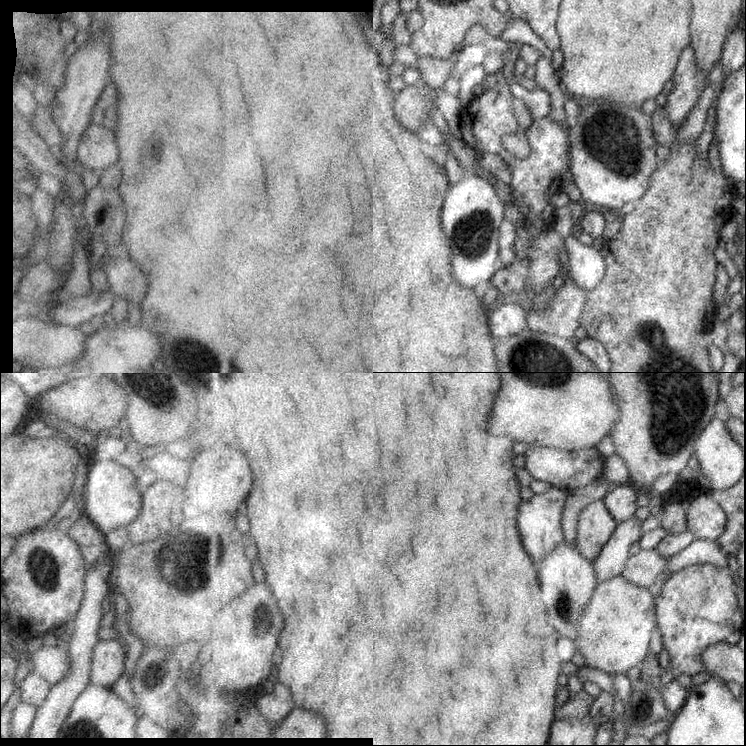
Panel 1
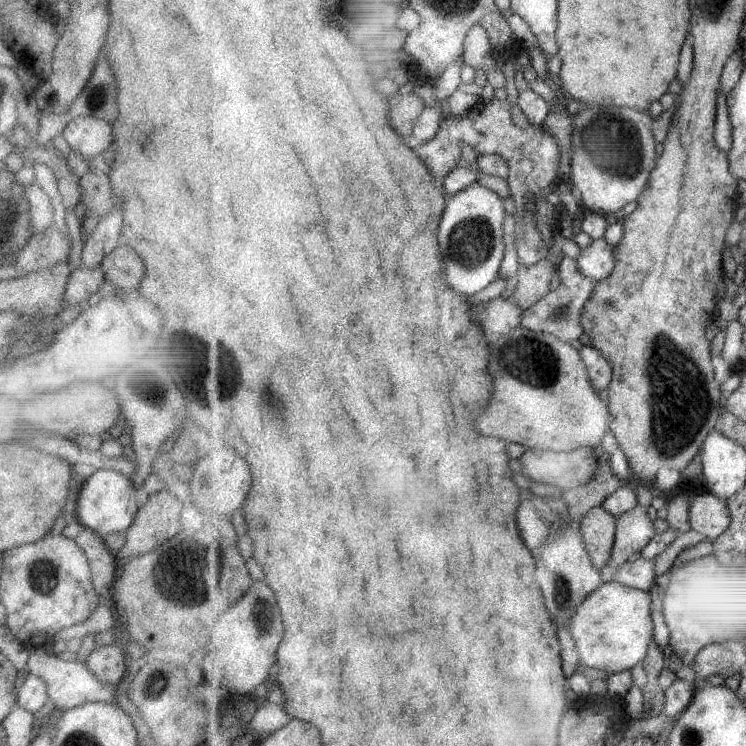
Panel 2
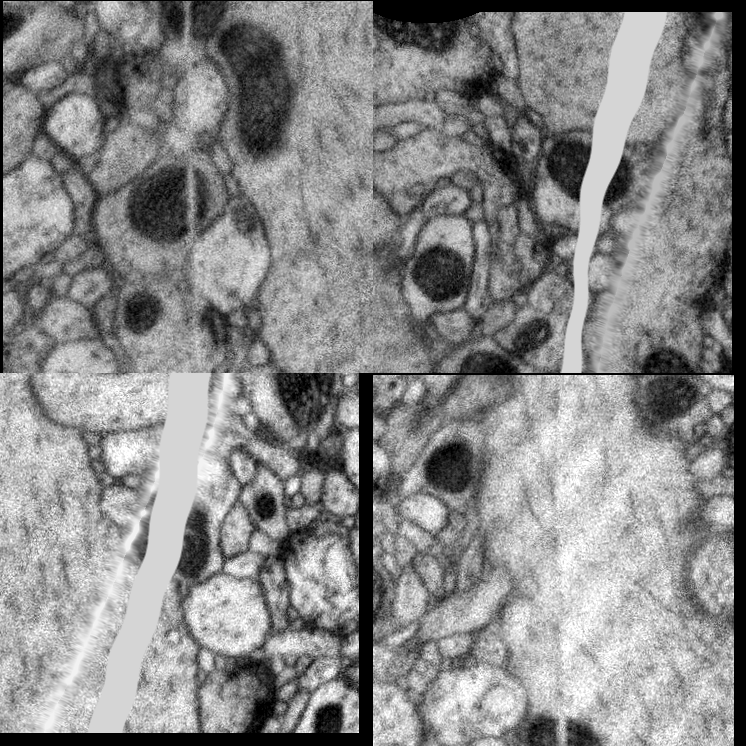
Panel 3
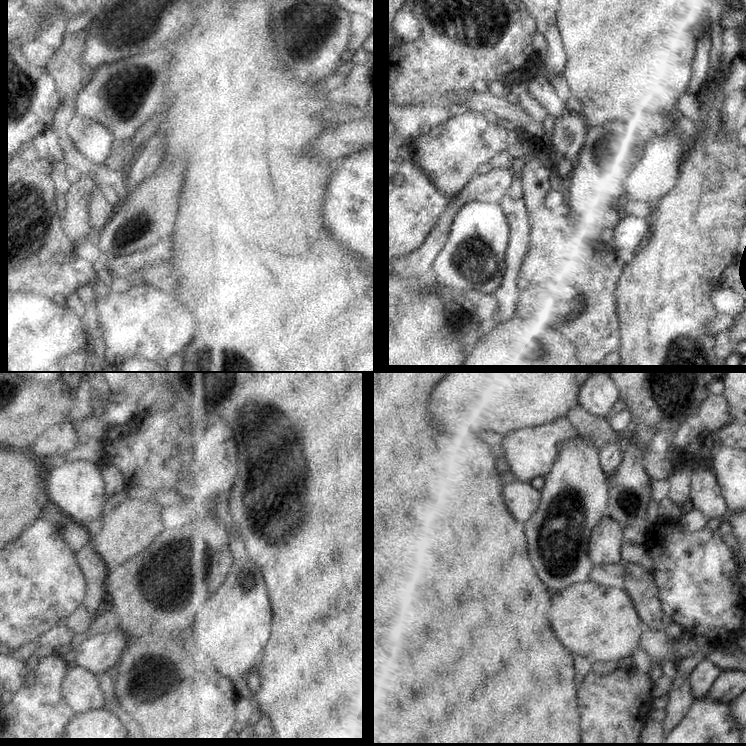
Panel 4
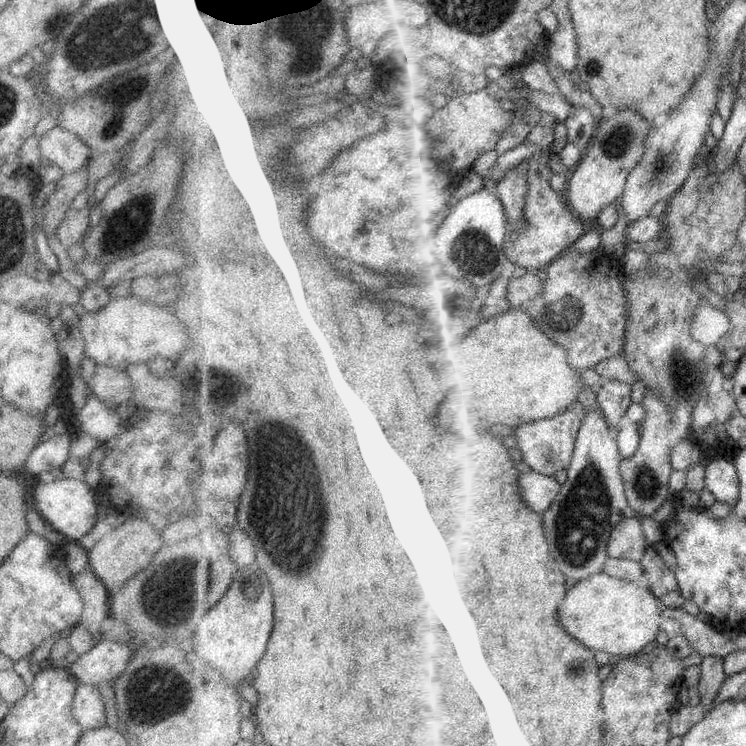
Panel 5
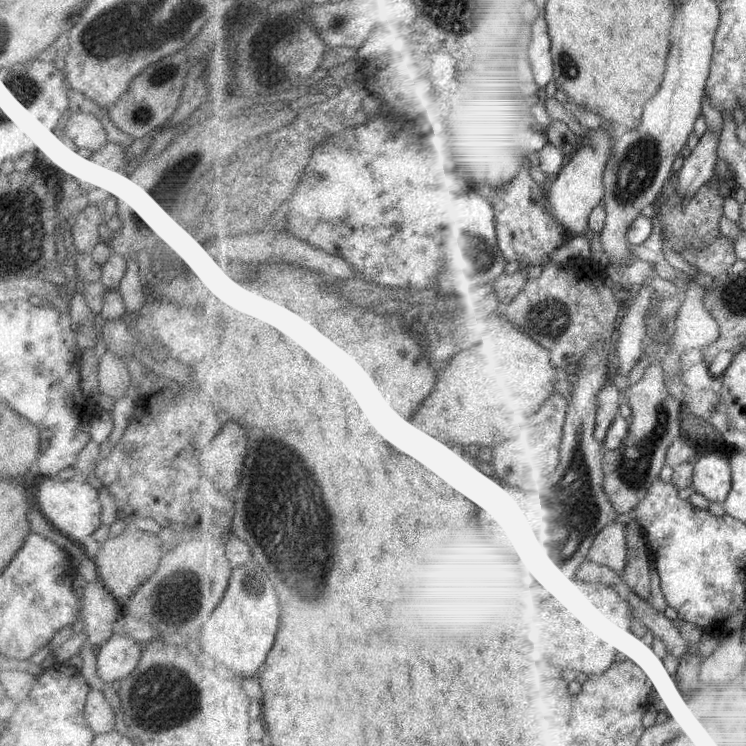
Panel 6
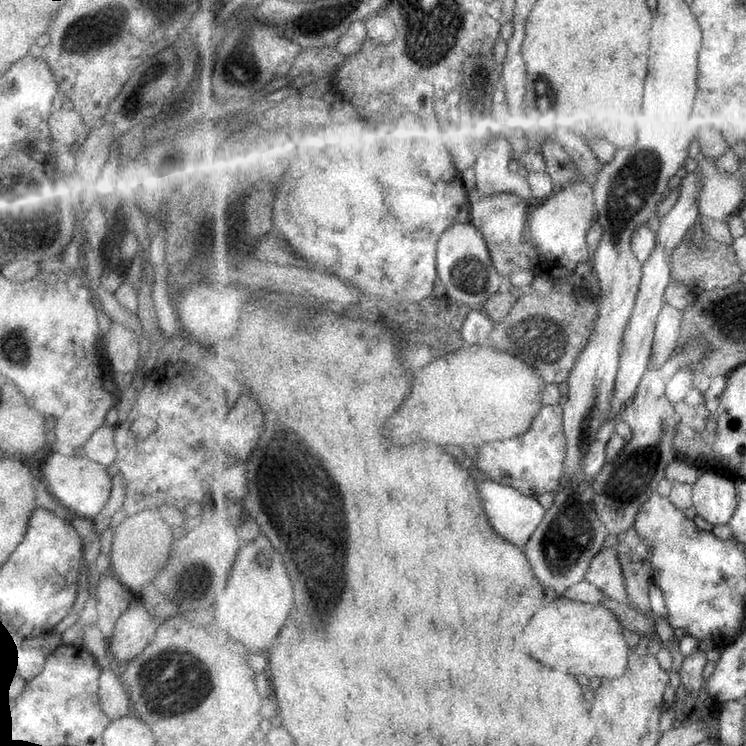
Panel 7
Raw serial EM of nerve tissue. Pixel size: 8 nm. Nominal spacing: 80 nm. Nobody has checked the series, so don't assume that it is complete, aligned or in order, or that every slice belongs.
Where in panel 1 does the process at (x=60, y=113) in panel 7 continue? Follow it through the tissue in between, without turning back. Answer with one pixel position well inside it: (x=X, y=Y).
(x=97, y=150)

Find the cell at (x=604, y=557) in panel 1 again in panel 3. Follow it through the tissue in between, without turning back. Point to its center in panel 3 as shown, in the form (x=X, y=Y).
(x=266, y=498)

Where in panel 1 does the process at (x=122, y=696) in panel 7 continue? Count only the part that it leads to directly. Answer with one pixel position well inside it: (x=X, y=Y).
(x=51, y=663)

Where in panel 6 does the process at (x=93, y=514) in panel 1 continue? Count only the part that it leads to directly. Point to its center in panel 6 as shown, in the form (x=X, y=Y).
(x=71, y=507)

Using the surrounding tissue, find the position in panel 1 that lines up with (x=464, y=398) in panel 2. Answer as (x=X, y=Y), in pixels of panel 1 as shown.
(x=461, y=396)

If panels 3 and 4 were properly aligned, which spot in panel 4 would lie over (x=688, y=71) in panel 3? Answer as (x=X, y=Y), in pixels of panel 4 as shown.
(x=695, y=29)

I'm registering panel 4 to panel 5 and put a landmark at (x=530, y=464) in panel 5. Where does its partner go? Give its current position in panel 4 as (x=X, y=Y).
(x=508, y=473)

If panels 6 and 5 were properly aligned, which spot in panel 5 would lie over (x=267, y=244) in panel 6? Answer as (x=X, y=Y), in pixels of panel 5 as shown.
(x=251, y=254)

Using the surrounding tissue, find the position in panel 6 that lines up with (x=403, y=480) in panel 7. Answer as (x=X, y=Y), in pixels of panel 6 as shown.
(x=391, y=499)

